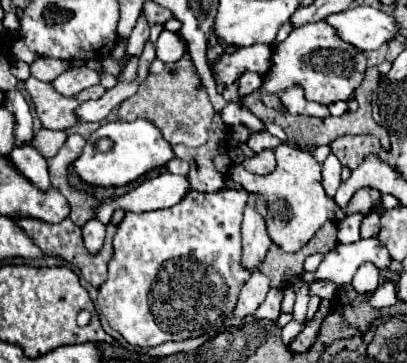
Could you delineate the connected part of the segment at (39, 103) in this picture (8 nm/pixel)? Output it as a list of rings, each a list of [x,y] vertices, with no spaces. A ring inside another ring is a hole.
[[[36,78],[26,80],[26,90],[30,92],[36,104],[36,114],[42,120],[42,126],[48,130],[68,130],[80,124],[80,118],[76,118],[76,106],[92,98],[102,98],[106,92],[106,88],[98,84],[98,86],[90,86],[88,90],[82,90],[72,98],[64,98],[54,90],[52,84],[40,82]]]

